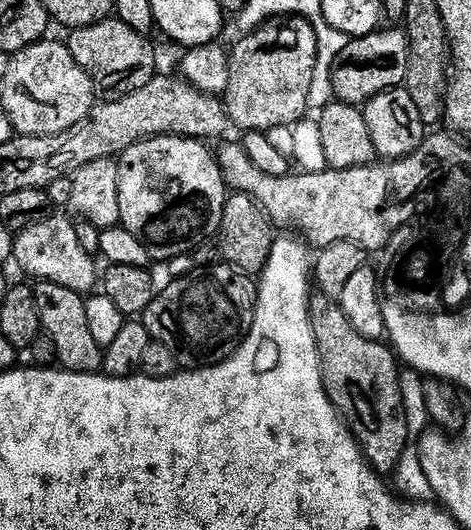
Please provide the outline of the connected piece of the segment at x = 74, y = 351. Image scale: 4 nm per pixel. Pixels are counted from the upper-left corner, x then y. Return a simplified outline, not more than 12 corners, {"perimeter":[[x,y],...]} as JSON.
{"perimeter":[[53,282],[34,288],[36,320],[67,372],[97,373],[83,293]]}

